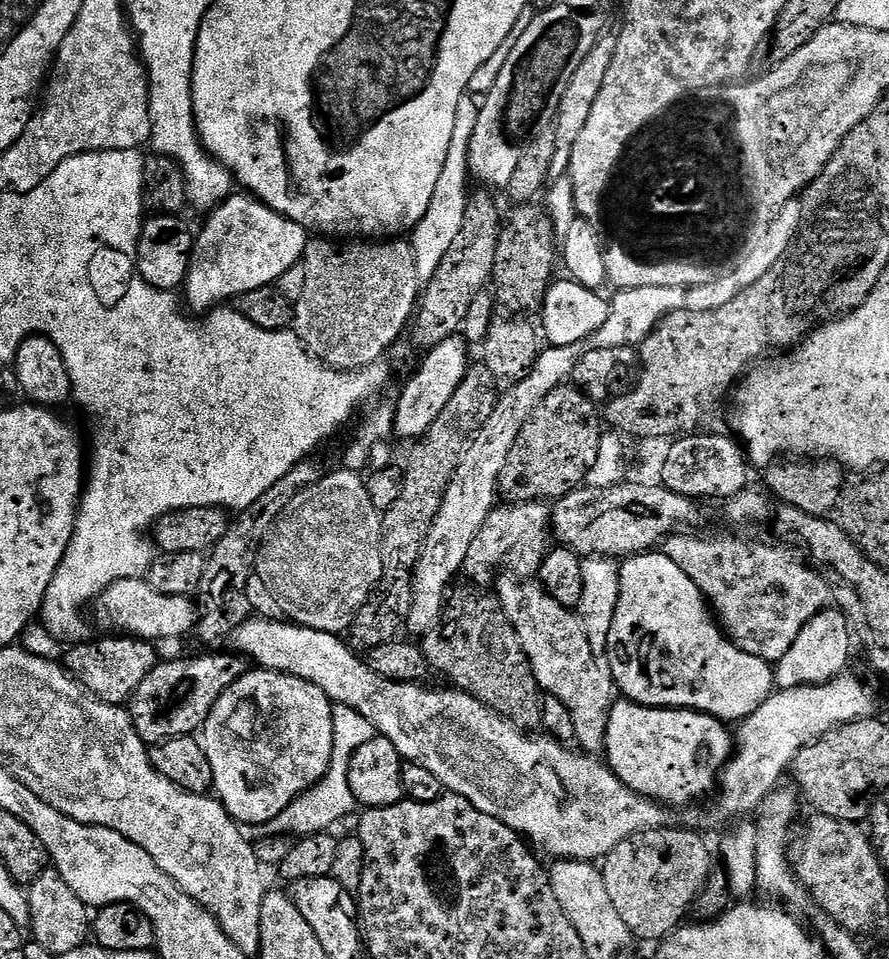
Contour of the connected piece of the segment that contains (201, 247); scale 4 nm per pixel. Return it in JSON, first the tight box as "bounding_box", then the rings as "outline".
{"bounding_box":[182,194,310,314],"outline":[[[251,194],[229,196],[217,208],[207,213],[205,220],[208,221],[205,222],[204,229],[201,232],[199,229],[195,237],[192,264],[188,268],[188,279],[182,289],[183,295],[188,295],[187,307],[196,314],[207,314],[225,302],[235,301],[250,290],[275,285],[282,278],[282,274],[303,261],[304,251],[310,239],[305,228],[298,226],[293,220],[287,220],[285,216]]]}

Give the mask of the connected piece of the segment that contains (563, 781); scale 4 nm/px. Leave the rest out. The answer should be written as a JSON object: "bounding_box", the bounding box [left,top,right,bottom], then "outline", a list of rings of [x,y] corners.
{"bounding_box":[230,618,673,862],"outline":[[[249,618],[237,626],[230,640],[236,643],[234,648],[237,653],[253,661],[256,659],[255,663],[259,667],[270,672],[289,672],[321,688],[333,705],[345,704],[358,710],[358,714],[373,724],[377,733],[391,747],[392,744],[396,747],[393,748],[395,755],[413,764],[426,766],[426,770],[432,771],[444,783],[449,793],[466,798],[474,807],[482,810],[482,814],[498,818],[519,832],[525,841],[535,845],[541,853],[549,852],[552,858],[596,862],[612,852],[618,842],[630,838],[636,832],[663,828],[673,823],[668,813],[671,811],[665,805],[627,788],[603,759],[583,750],[571,752],[571,747],[548,734],[529,734],[466,692],[449,690],[447,687],[423,688],[425,685],[420,682],[408,684],[404,680],[382,678],[382,674],[374,674],[374,670],[370,670],[361,657],[359,660],[340,641],[343,639],[339,635],[310,630],[280,618]]]}

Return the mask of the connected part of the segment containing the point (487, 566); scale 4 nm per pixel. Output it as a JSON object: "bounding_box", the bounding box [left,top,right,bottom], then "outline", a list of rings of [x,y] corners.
{"bounding_box":[462,500,552,586],"outline":[[[531,500],[530,502],[522,502],[521,504],[501,503],[492,509],[492,513],[486,518],[486,522],[482,522],[482,526],[478,530],[478,534],[474,538],[474,542],[470,542],[470,550],[466,554],[466,562],[464,563],[462,572],[466,577],[469,576],[473,580],[471,583],[476,586],[484,586],[480,584],[488,584],[497,579],[500,567],[505,564],[505,569],[511,570],[517,577],[532,578],[537,575],[544,561],[544,555],[550,551],[550,529],[552,527],[552,508],[547,503],[539,500]]]}

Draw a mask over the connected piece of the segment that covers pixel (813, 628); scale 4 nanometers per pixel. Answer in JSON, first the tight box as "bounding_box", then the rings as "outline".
{"bounding_box":[775,606,852,688],"outline":[[[832,606],[825,608],[814,618],[810,618],[810,622],[806,622],[802,634],[798,634],[794,646],[790,646],[790,654],[783,656],[775,665],[775,683],[780,688],[801,688],[811,684],[828,684],[841,675],[847,669],[844,667],[847,666],[848,659],[852,656],[852,628],[848,625],[847,619],[849,620],[849,617],[843,611],[837,610]]]}

